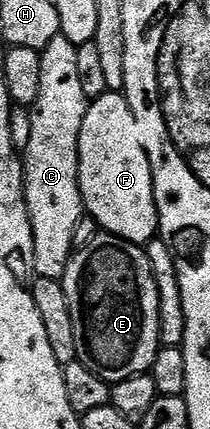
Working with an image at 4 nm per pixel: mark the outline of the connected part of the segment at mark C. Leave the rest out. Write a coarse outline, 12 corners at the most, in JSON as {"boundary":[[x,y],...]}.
{"boundary":[[77,46],[41,52],[23,147],[32,270],[64,280],[91,100]]}

